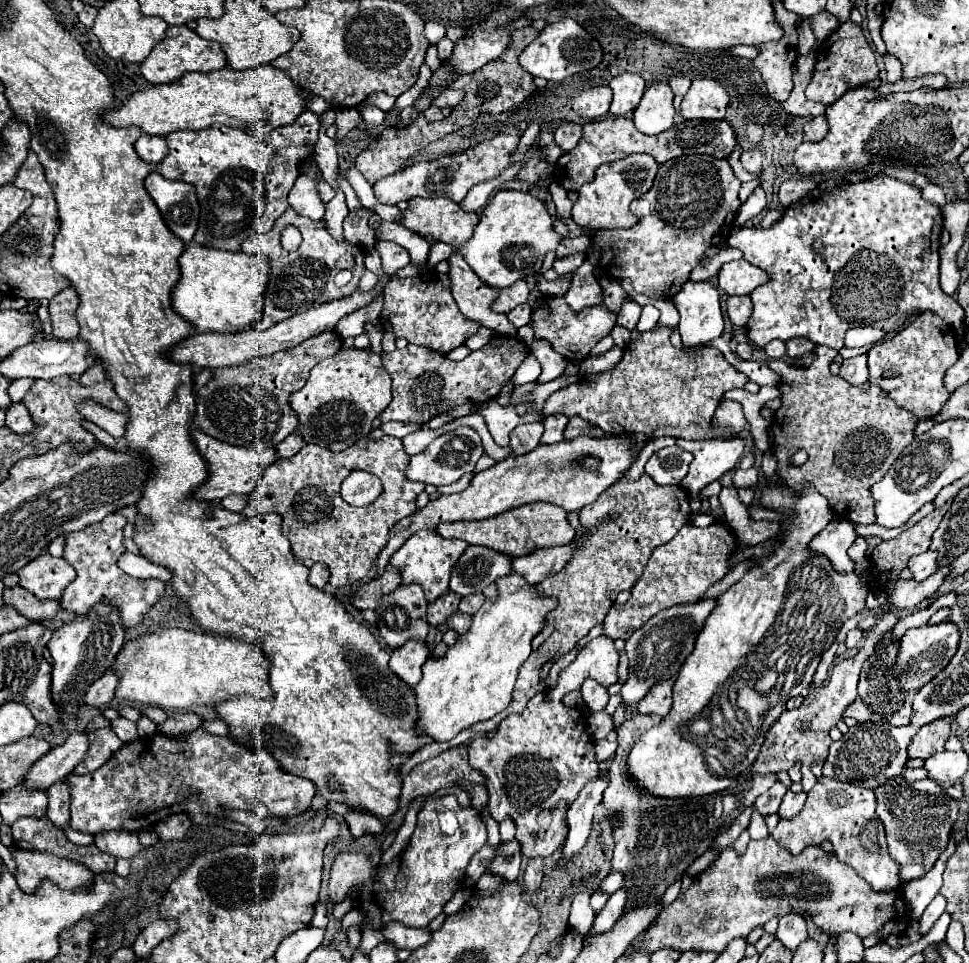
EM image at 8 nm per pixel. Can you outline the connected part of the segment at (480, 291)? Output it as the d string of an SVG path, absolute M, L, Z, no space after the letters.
M453 253L449 259L449 281L451 281L451 291L453 297L461 309L461 313L467 319L479 321L481 325L493 329L499 335L509 335L515 337L517 329L507 321L505 315L493 313L491 303L497 299L497 291L489 289L481 279L469 269L461 253Z

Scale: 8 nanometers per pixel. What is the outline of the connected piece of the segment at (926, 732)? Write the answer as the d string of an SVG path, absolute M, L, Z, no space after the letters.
M941 717L941 721L923 725L909 743L909 757L927 759L933 753L943 751L943 745L949 739L949 723L951 723L951 717Z

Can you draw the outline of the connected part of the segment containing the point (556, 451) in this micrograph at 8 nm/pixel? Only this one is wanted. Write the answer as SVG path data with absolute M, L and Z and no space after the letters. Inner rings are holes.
M637 435L637 449L629 447L629 439L625 437L577 437L575 441L559 441L553 445L539 445L539 449L533 449L525 455L511 455L503 461L497 461L493 467L477 473L469 487L455 495L441 495L437 501L429 501L423 509L415 511L413 515L401 519L397 525L393 525L393 531L389 531L389 541L385 549L381 549L381 555L377 555L377 575L383 573L383 569L389 565L391 555L419 529L437 529L441 523L453 523L453 521L479 521L489 519L499 513L505 513L509 509L529 505L529 503L553 503L567 513L579 511L581 507L597 501L597 497L613 485L623 471L629 469L635 455L641 451L641 445L645 445L647 437ZM583 455L595 455L601 459L599 473L593 475L587 469L577 465L577 457Z

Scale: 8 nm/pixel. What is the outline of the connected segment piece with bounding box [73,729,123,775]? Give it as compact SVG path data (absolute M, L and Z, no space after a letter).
M97 729L91 733L91 739L93 741L91 741L91 747L89 747L85 759L73 771L77 775L85 775L85 773L101 767L123 745L123 741L111 729Z

